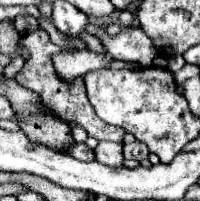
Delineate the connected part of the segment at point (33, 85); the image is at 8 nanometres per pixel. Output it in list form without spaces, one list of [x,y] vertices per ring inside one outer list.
[[[36,28],[34,32],[22,34],[22,46],[30,52],[30,58],[26,60],[24,68],[16,74],[16,82],[18,84],[22,84],[28,90],[34,90],[40,96],[40,100],[44,100],[44,104],[48,104],[48,112],[52,112],[52,116],[60,116],[60,120],[64,120],[64,122],[74,122],[76,126],[84,128],[88,132],[88,136],[92,136],[96,140],[122,142],[124,130],[118,128],[118,126],[110,126],[110,124],[102,122],[94,114],[94,110],[92,110],[92,106],[88,102],[88,96],[86,96],[84,78],[78,76],[78,80],[66,82],[66,80],[60,80],[60,76],[56,76],[56,70],[54,70],[54,64],[52,64],[52,56],[60,54],[60,52],[72,52],[76,48],[72,48],[72,46],[64,48],[64,46],[54,44],[44,28]]]

